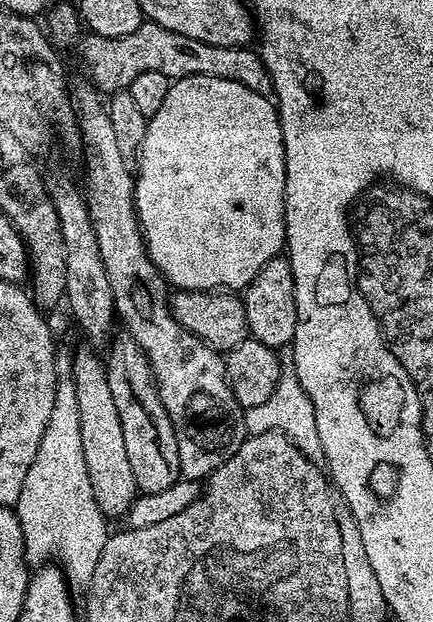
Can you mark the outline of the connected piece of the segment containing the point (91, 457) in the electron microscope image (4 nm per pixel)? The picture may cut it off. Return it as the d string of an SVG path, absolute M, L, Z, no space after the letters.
M93 349L90 350L73 351L72 354L72 376L76 384L76 404L80 407L80 441L82 441L84 447L84 464L88 464L88 480L92 480L92 496L96 496L96 504L100 508L100 512L105 514L107 519L121 519L129 512L130 506L133 504L134 499L138 497L140 491L136 480L132 476L132 467L128 464L128 452L124 448L124 432L120 429L120 416L116 413L116 403L112 401L112 388L108 388L108 376L106 375L103 359L101 357L97 358L97 356L93 354L95 351Z

